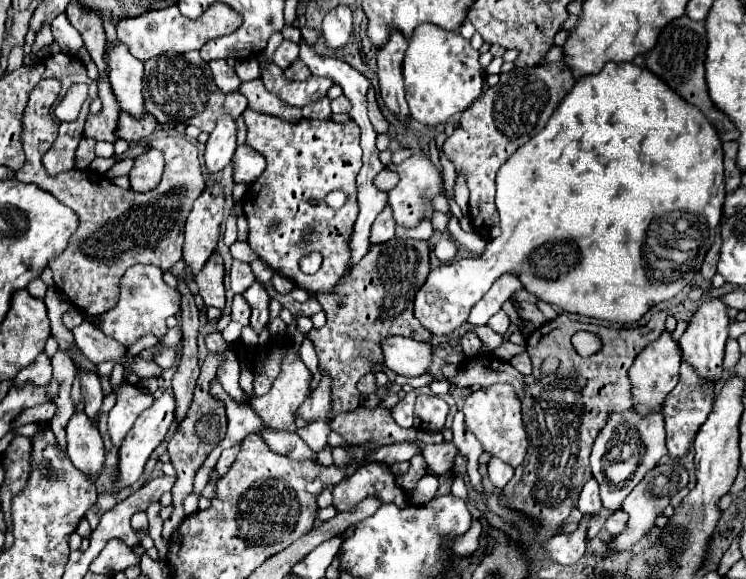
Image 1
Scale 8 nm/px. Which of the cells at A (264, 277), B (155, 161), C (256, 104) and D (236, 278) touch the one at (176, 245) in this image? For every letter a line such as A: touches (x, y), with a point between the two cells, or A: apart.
A: apart
B: touches (162, 173)
C: apart
D: apart

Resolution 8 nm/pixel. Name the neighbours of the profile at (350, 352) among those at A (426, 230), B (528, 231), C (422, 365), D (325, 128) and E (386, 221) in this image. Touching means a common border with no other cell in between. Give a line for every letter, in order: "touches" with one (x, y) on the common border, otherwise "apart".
A: touches (412, 237)
B: touches (413, 305)
C: touches (396, 335)
D: touches (339, 286)
E: touches (383, 242)

